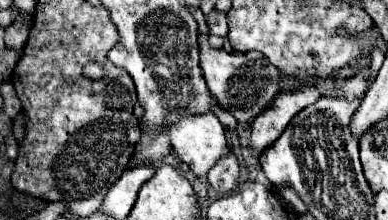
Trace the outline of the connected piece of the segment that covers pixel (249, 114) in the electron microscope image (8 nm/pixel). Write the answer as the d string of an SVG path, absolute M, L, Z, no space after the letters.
M203 33L199 35L199 57L201 57L201 69L209 85L209 91L225 111L235 115L239 123L255 119L265 107L269 107L269 103L281 91L279 69L271 65L271 61L263 53L257 53L257 51L233 55L233 53L227 53L225 49L213 49L207 43L207 37L209 35L203 35Z

